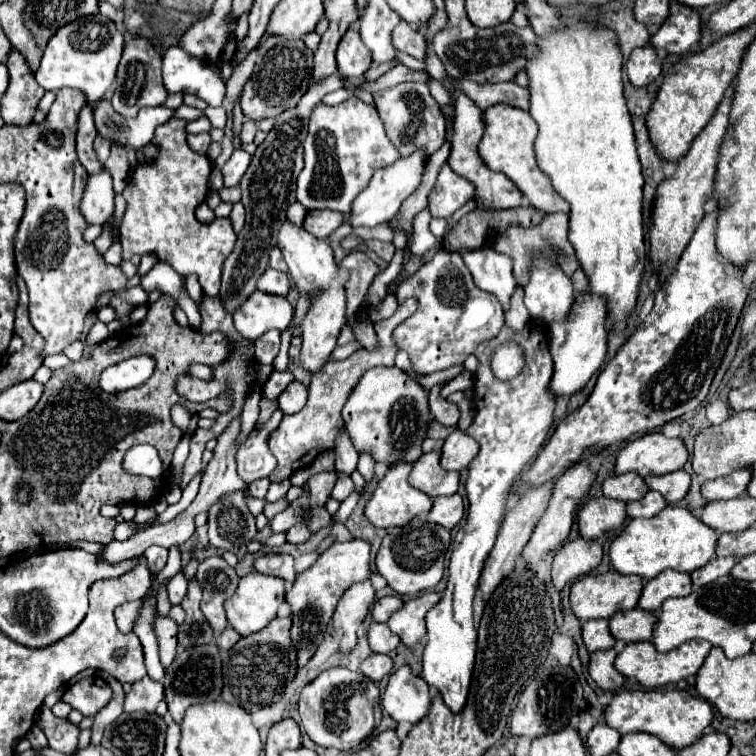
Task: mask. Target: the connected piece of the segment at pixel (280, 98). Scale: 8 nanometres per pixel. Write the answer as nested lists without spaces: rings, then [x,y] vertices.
[[[285,40],[275,44],[265,54],[265,58],[253,68],[253,74],[243,88],[241,94],[243,114],[259,122],[263,118],[277,118],[285,110],[291,110],[309,90],[311,72],[313,72],[313,52],[303,44],[303,40]]]

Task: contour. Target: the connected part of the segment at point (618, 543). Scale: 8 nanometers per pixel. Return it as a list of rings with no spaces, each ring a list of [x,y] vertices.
[[[667,506],[653,518],[633,518],[613,540],[609,558],[621,574],[637,574],[645,580],[655,578],[661,570],[679,570],[691,574],[715,558],[719,534],[695,518],[687,508]]]

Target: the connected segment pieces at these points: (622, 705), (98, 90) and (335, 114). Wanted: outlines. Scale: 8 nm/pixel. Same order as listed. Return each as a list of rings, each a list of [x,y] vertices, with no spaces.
[[[621,690],[605,710],[607,726],[621,734],[647,732],[659,736],[665,744],[675,750],[687,748],[697,742],[703,732],[711,726],[713,708],[707,700],[691,696],[687,690]]]
[[[95,14],[93,18],[81,18],[81,22],[73,22],[57,30],[57,34],[49,40],[43,50],[43,58],[39,68],[35,70],[35,80],[45,90],[59,88],[77,88],[83,90],[87,100],[99,102],[105,92],[111,88],[115,80],[115,72],[123,52],[123,32],[103,14]]]
[[[353,97],[337,106],[319,102],[309,120],[305,138],[305,168],[297,178],[297,200],[307,208],[329,208],[349,214],[355,196],[367,188],[375,170],[391,166],[401,154],[389,142],[377,110]]]

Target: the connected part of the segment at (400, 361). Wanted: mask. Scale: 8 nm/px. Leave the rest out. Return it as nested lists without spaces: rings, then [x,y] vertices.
[[[398,351],[395,357],[395,366],[404,372],[415,375],[416,377],[425,376],[424,374],[420,374],[414,371],[409,356],[405,351]]]

